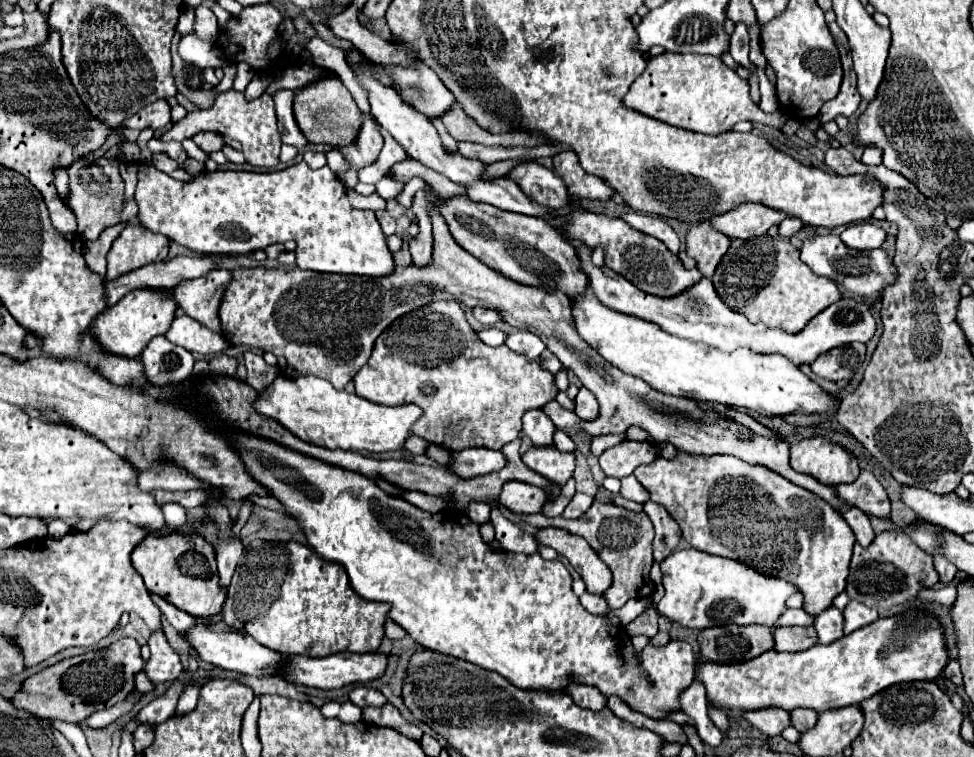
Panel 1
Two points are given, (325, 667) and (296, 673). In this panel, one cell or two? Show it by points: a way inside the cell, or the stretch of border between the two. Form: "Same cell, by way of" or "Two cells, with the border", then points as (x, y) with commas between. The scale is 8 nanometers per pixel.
Same cell, by way of (299, 675)

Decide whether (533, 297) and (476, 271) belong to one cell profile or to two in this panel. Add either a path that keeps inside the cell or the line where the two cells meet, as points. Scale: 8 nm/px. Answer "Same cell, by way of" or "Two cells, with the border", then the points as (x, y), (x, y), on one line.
Same cell, by way of (504, 293)

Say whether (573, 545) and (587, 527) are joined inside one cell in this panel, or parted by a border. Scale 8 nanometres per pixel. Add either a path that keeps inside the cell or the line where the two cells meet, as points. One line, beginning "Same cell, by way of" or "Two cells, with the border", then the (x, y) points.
Two cells, with the border (538, 529), (544, 527), (562, 528), (571, 532), (571, 534), (584, 538), (586, 543), (595, 550), (596, 555), (608, 566)

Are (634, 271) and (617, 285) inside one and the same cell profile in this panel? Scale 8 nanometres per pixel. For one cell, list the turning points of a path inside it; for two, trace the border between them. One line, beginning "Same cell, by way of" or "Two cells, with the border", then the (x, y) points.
Two cells, with the border (605, 265), (612, 271), (617, 272), (617, 274), (624, 276), (637, 288), (643, 290), (643, 292), (665, 297)

